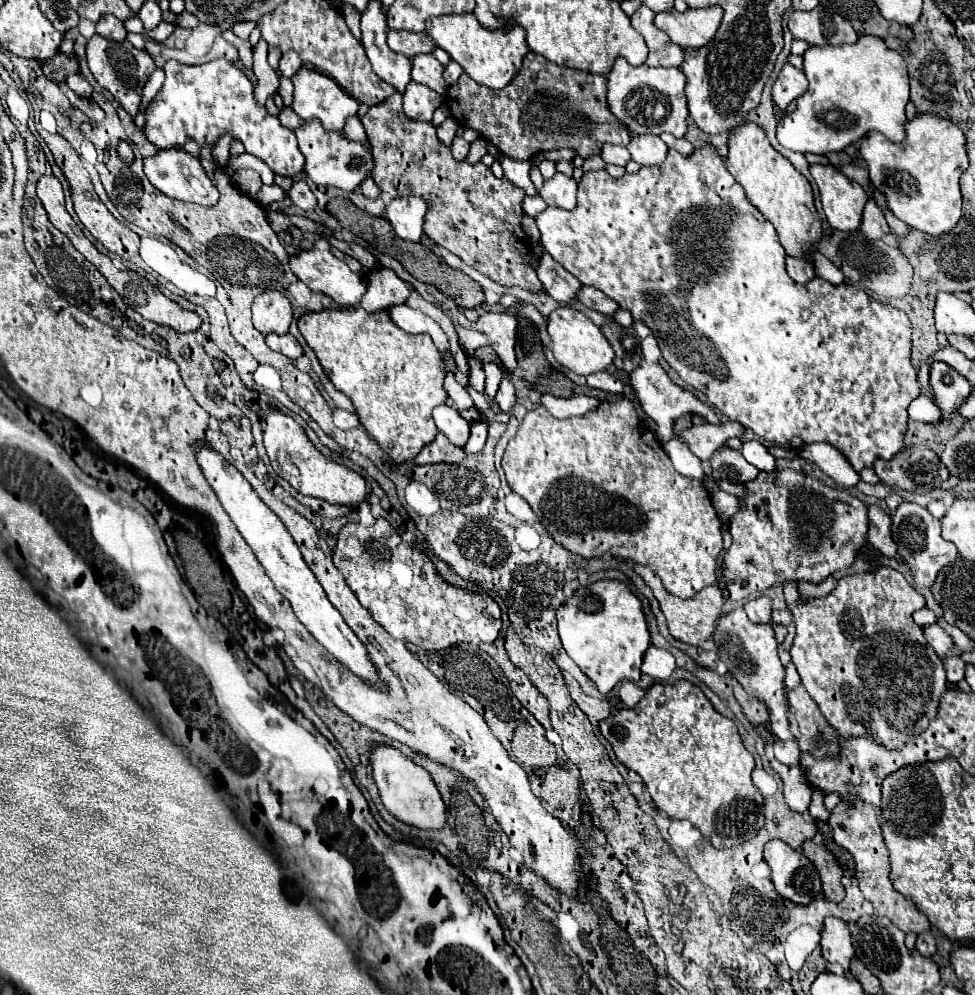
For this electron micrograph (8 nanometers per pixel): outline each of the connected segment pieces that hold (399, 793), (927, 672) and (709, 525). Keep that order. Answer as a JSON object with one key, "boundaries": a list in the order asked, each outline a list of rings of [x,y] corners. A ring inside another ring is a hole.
{"boundaries":[[[[376,745],[370,755],[370,761],[372,761],[372,769],[374,769],[374,781],[380,789],[380,799],[384,803],[384,807],[398,821],[402,821],[410,827],[426,829],[426,831],[440,831],[440,829],[448,827],[448,823],[446,823],[448,809],[446,809],[432,777],[428,775],[428,771],[424,771],[414,761],[402,757],[400,751],[386,747],[386,745]]],[[[880,567],[874,573],[842,577],[836,589],[822,599],[804,597],[798,591],[798,581],[790,581],[784,583],[784,597],[796,623],[796,637],[790,649],[792,663],[802,677],[802,685],[842,739],[866,735],[894,751],[926,731],[930,721],[938,715],[940,699],[948,689],[948,681],[942,659],[926,643],[922,627],[912,621],[912,613],[924,607],[924,597],[900,571]]],[[[620,399],[620,401],[602,401],[596,409],[592,409],[592,411],[588,411],[588,413],[584,413],[584,415],[580,415],[580,417],[568,417],[568,419],[556,419],[556,417],[552,417],[544,407],[538,407],[538,409],[532,409],[532,411],[528,411],[526,413],[526,417],[524,417],[524,421],[520,423],[520,427],[518,427],[518,433],[516,433],[516,437],[508,443],[508,447],[506,447],[506,451],[504,451],[504,459],[502,459],[502,467],[504,467],[504,473],[506,473],[506,481],[508,481],[508,485],[510,485],[510,489],[512,491],[516,491],[522,499],[526,499],[526,503],[532,507],[532,511],[538,515],[538,519],[540,519],[540,523],[546,527],[546,531],[552,535],[552,539],[556,541],[556,543],[560,543],[564,549],[568,549],[568,551],[572,551],[574,555],[580,555],[580,557],[584,557],[584,559],[592,559],[592,557],[618,557],[618,559],[632,559],[634,563],[640,563],[640,565],[646,565],[646,567],[650,567],[660,579],[662,579],[662,583],[664,583],[664,587],[670,591],[670,593],[674,593],[674,595],[678,595],[678,597],[682,597],[682,599],[686,599],[686,597],[692,597],[694,593],[698,593],[698,591],[702,591],[704,587],[708,587],[708,585],[718,585],[718,575],[716,575],[716,571],[718,571],[718,557],[720,557],[720,551],[722,551],[722,531],[720,531],[720,527],[722,527],[722,521],[720,521],[720,517],[718,517],[718,513],[716,513],[716,509],[714,509],[714,505],[712,505],[712,499],[710,499],[710,493],[706,491],[706,487],[702,485],[702,481],[696,481],[696,479],[688,479],[688,477],[684,477],[684,475],[680,475],[674,467],[672,467],[672,463],[670,463],[670,459],[668,459],[668,455],[666,455],[666,451],[664,451],[664,447],[662,447],[662,443],[658,441],[658,437],[654,435],[654,431],[650,431],[650,429],[646,429],[644,425],[642,425],[642,421],[640,421],[640,417],[638,417],[638,413],[636,413],[636,407],[634,407],[634,403],[630,401],[630,399]]]]}

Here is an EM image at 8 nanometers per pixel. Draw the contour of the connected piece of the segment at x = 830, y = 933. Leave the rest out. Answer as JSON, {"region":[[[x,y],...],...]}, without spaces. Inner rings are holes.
{"region":[[[828,917],[824,921],[822,931],[822,955],[830,963],[838,963],[842,969],[850,969],[850,961],[854,957],[854,947],[850,939],[850,931],[842,919]]]}

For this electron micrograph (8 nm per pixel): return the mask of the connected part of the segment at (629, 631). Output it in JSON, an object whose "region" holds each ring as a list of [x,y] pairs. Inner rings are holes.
{"region":[[[596,581],[580,587],[556,611],[558,633],[566,653],[598,687],[608,693],[618,681],[640,681],[640,665],[650,647],[650,631],[638,597],[620,581]]]}

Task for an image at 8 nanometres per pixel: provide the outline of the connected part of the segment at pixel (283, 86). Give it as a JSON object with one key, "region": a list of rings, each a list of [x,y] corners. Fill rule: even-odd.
{"region":[[[280,77],[280,97],[282,97],[282,101],[284,101],[284,107],[292,107],[292,103],[294,103],[294,95],[292,95],[292,91],[294,91],[292,81]]]}

